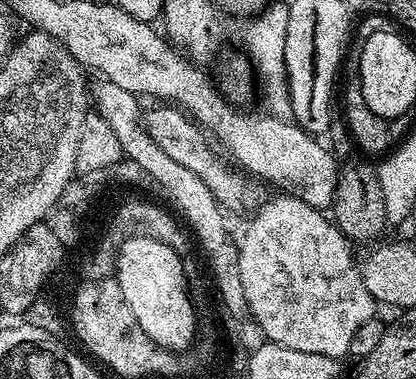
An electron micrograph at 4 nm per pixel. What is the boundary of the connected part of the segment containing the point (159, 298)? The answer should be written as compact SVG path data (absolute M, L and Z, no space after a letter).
M147 235L130 236L118 249L115 278L123 289L127 305L131 305L131 313L135 313L135 321L141 326L143 333L151 337L151 341L155 341L169 353L184 352L184 347L189 347L194 342L197 332L194 303L189 296L184 266L174 248L161 244Z

